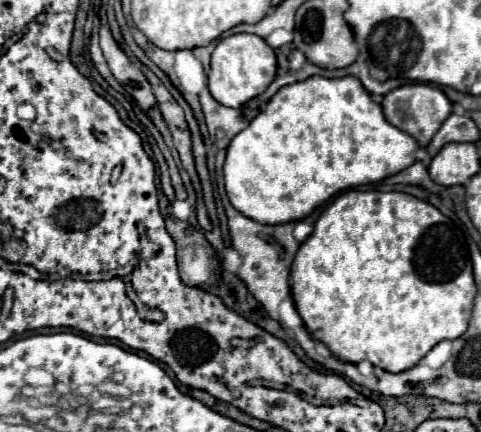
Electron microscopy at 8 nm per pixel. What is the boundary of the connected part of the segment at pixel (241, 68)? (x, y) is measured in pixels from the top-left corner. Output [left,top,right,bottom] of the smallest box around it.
[208,33,276,107]

